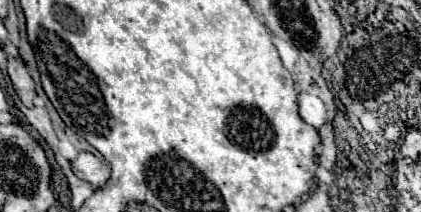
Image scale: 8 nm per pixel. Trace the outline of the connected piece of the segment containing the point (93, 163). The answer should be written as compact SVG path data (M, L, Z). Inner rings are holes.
M82 151L74 161L72 161L72 171L76 177L92 183L92 187L104 187L108 177L110 177L110 167L104 165L96 155Z

